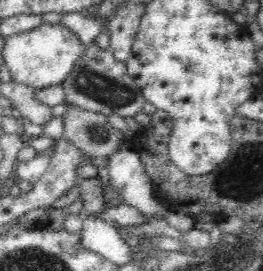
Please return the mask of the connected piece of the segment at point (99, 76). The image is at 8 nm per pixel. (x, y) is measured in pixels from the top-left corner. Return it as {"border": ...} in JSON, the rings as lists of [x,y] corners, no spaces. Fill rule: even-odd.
{"border":[[[93,42],[86,47],[80,62],[77,62],[73,72],[62,83],[65,89],[66,104],[72,104],[81,110],[93,111],[99,114],[111,116],[117,114],[121,117],[133,117],[141,112],[145,104],[141,88],[127,75],[125,63],[117,63],[113,52],[101,49]]]}

